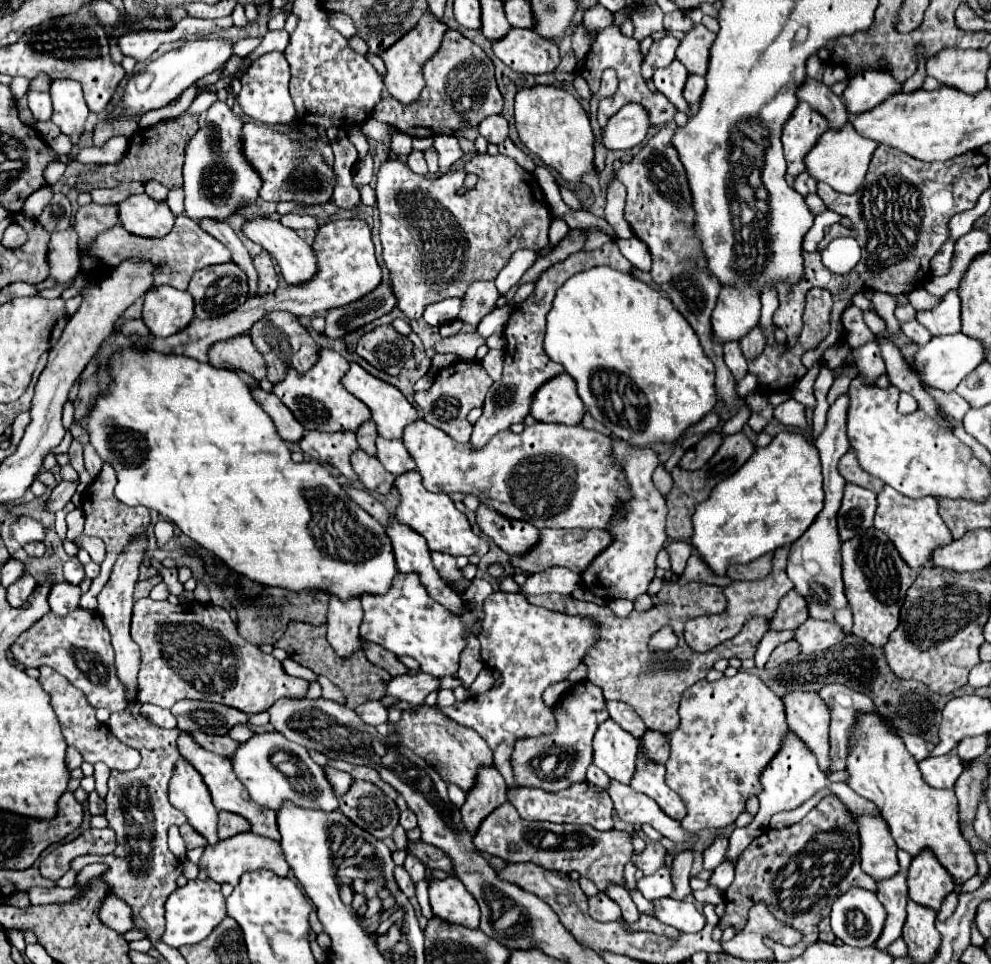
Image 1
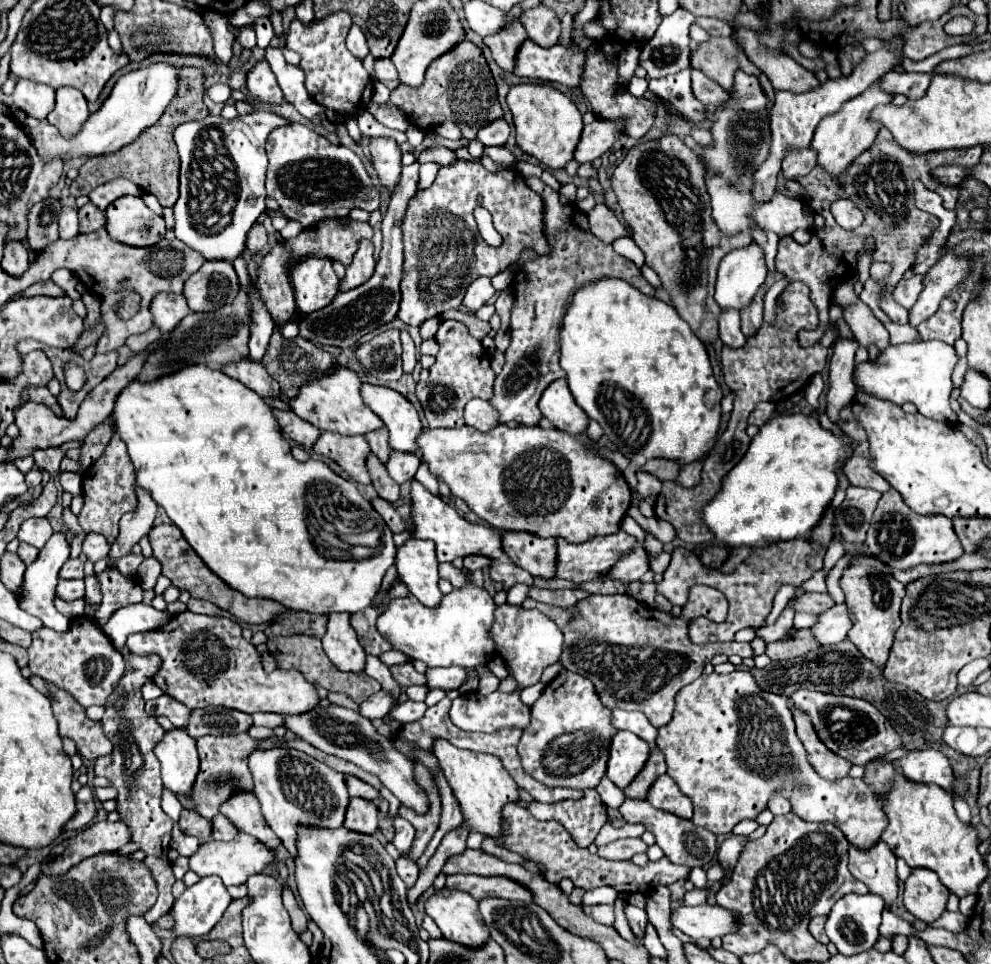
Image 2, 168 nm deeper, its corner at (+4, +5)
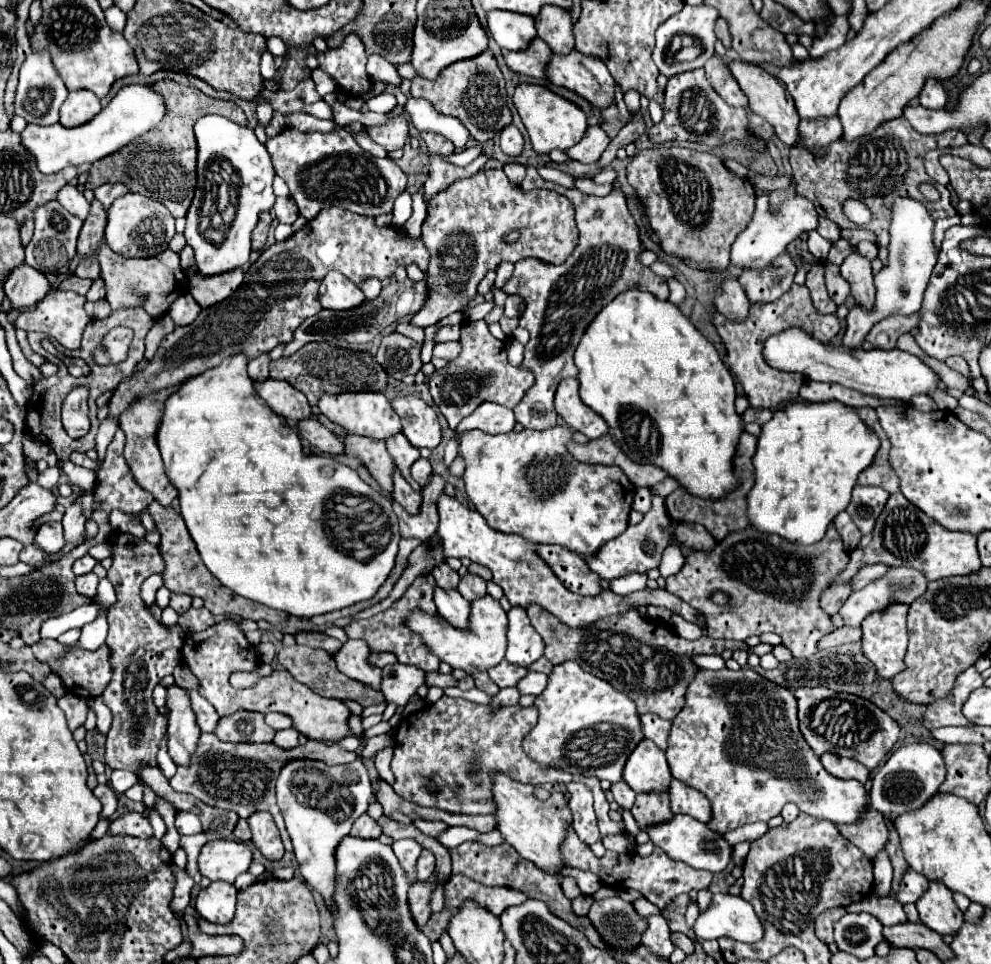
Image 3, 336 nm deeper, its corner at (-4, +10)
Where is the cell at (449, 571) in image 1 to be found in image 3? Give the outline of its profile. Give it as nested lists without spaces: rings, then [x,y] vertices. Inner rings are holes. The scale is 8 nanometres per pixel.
[[[468,573],[466,577],[460,579],[458,583],[458,591],[462,597],[466,597],[468,601],[474,601],[474,599],[480,599],[486,595],[486,581],[478,575],[472,575]]]

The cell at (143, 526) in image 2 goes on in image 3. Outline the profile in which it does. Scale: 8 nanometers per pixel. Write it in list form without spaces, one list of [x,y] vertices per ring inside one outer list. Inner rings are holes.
[[[178,385],[160,389],[160,391],[152,391],[146,395],[138,395],[138,399],[134,401],[134,407],[126,409],[120,415],[120,429],[126,433],[126,449],[124,449],[124,457],[126,463],[130,465],[138,485],[142,485],[146,491],[150,491],[154,495],[156,501],[160,501],[162,505],[170,505],[176,497],[178,497],[178,489],[170,483],[170,479],[166,477],[164,471],[164,463],[158,451],[158,443],[156,443],[156,433],[158,433],[158,425],[162,423],[162,413],[164,413],[164,401],[174,395],[178,391]]]

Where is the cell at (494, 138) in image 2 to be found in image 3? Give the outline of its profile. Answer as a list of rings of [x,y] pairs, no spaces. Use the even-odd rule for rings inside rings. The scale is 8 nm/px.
[[[508,125],[508,127],[502,129],[502,133],[500,133],[500,149],[502,149],[502,153],[506,153],[510,157],[518,157],[522,153],[524,137],[514,125]]]

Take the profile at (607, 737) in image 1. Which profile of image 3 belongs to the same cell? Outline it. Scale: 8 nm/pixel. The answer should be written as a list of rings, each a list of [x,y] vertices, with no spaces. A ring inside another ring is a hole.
[[[644,739],[624,767],[624,781],[636,793],[668,793],[672,775],[666,755],[650,739]]]

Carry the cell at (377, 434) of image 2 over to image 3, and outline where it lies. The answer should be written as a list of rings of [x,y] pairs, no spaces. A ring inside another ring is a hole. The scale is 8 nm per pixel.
[[[398,433],[398,435],[390,437],[390,439],[386,439],[386,447],[388,447],[390,455],[394,457],[394,461],[396,461],[398,469],[400,469],[402,477],[404,477],[412,487],[418,489],[416,481],[410,479],[410,467],[414,465],[414,461],[420,459],[420,451],[418,451],[414,445],[410,445],[410,441],[408,441],[402,433]]]

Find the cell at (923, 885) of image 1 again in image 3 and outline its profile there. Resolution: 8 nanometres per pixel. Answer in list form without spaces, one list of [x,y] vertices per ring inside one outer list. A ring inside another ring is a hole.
[[[930,883],[928,891],[916,901],[920,921],[940,935],[956,935],[964,925],[964,915],[952,899],[952,891],[942,883]]]

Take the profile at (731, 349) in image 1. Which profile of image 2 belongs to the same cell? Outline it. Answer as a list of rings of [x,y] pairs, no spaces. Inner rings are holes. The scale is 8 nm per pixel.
[[[722,310],[720,340],[728,348],[742,348],[746,344],[746,338],[740,330],[740,314],[736,310]]]

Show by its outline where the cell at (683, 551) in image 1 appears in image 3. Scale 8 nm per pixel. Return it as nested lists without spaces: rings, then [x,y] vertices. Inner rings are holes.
[[[834,525],[828,527],[822,541],[810,547],[746,527],[730,533],[714,551],[694,551],[686,557],[682,571],[666,579],[666,591],[674,593],[706,617],[708,637],[744,641],[750,635],[774,631],[796,659],[808,659],[818,651],[818,641],[836,631],[830,615],[820,607],[820,595],[836,581],[848,561],[850,555]],[[714,591],[726,593],[728,603],[714,605],[710,599]]]

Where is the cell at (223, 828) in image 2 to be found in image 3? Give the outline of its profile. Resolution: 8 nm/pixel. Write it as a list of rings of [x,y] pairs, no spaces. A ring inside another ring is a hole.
[[[244,819],[238,821],[238,825],[236,825],[236,829],[234,829],[234,837],[240,839],[242,843],[248,843],[248,841],[252,839],[252,833],[250,833],[250,827],[248,827],[248,821],[244,821]]]

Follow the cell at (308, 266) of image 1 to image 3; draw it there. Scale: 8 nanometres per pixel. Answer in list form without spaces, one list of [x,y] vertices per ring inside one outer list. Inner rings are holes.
[[[330,271],[330,275],[320,283],[320,303],[324,309],[348,311],[360,307],[364,301],[364,293],[350,283],[350,279],[338,275],[338,271]]]

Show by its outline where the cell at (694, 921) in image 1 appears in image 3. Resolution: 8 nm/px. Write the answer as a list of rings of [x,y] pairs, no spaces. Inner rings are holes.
[[[716,893],[708,911],[698,915],[694,925],[698,939],[732,937],[742,943],[756,943],[764,937],[764,927],[752,905],[730,893]]]

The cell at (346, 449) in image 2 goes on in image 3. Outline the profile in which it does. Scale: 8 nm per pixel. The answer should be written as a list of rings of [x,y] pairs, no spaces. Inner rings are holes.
[[[348,435],[344,439],[344,445],[346,445],[346,455],[362,459],[364,465],[368,467],[370,475],[376,479],[376,483],[384,491],[392,491],[392,487],[394,487],[392,485],[392,475],[396,471],[396,463],[390,457],[384,441],[366,439],[366,437],[358,437],[358,435]]]

